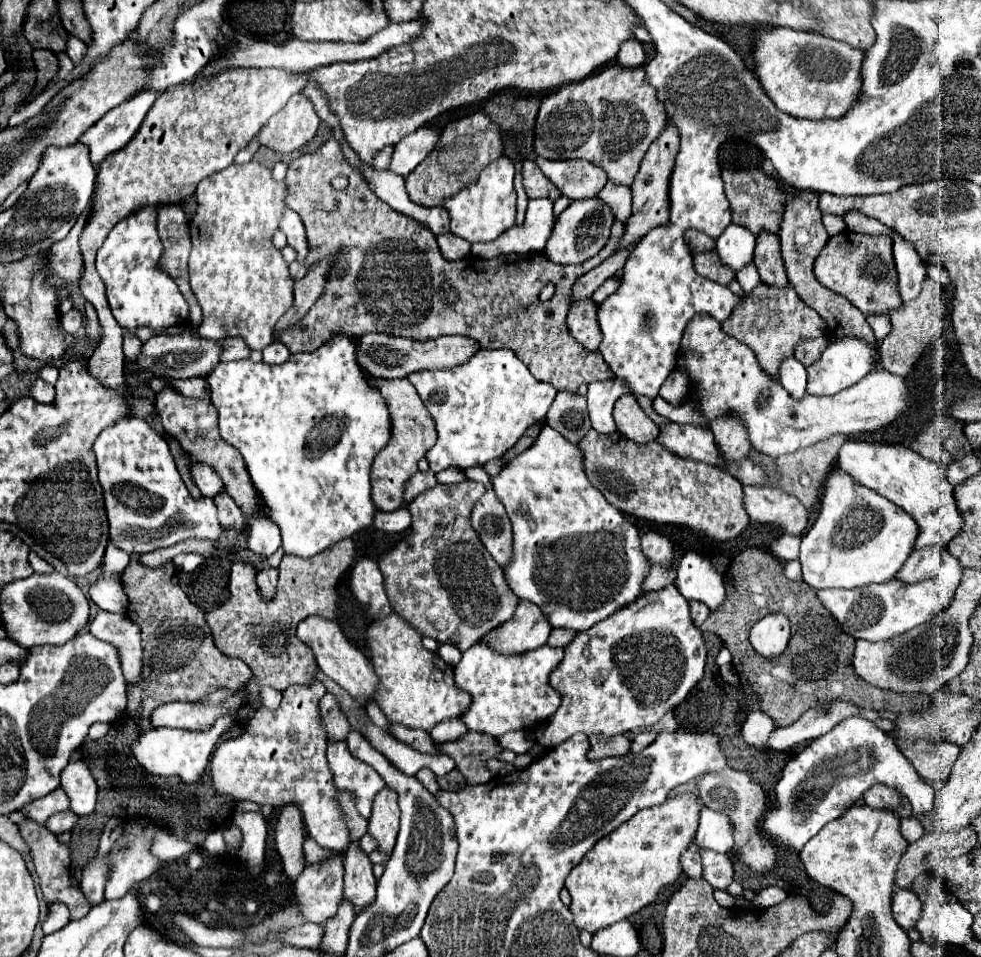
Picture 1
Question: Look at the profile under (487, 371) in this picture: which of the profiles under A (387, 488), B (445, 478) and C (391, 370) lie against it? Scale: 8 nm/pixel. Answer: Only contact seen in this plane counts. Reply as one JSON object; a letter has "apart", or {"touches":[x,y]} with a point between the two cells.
{"A":{"touches":[426,411]},"B":{"touches":[450,467]},"C":{"touches":[442,368]}}

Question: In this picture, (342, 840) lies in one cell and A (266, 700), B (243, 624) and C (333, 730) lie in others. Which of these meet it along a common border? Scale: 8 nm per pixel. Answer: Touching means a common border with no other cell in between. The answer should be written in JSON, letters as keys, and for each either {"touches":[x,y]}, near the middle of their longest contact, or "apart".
{"A":{"touches":[277,707]},"B":{"touches":[298,684]},"C":{"touches":[320,719]}}

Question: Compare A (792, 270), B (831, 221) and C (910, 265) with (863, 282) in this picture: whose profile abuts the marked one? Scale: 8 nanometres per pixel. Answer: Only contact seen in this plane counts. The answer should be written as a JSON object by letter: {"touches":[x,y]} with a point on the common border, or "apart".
{"A":{"touches":[830,288]},"B":{"touches":[838,232]},"C":{"touches":[895,271]}}

